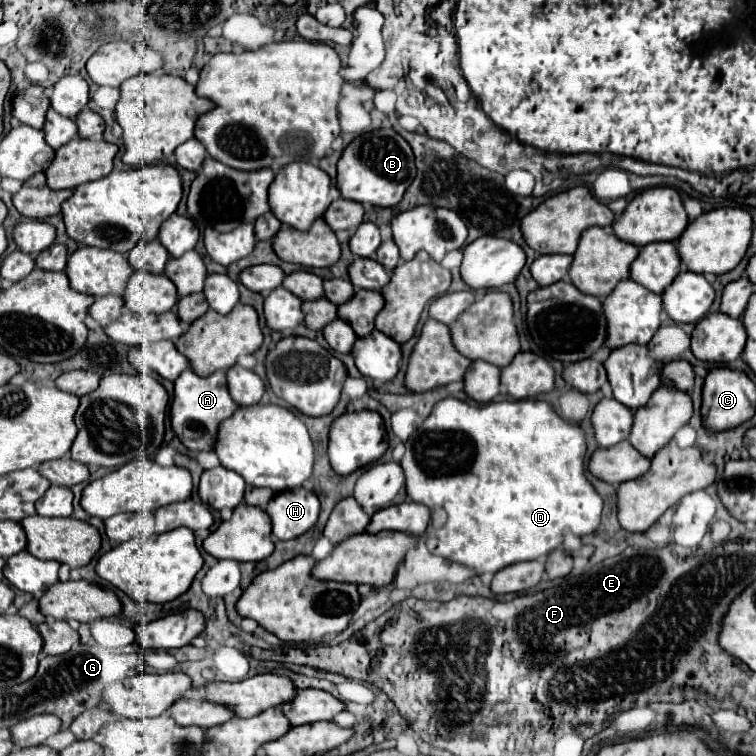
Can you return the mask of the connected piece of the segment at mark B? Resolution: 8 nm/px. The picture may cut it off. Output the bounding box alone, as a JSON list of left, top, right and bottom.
[336,129,416,207]

